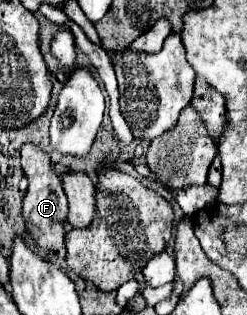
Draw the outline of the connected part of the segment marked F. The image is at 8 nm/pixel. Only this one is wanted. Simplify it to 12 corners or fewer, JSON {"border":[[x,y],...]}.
{"border":[[21,147],[27,231],[45,253],[65,247],[67,197],[45,151]]}

